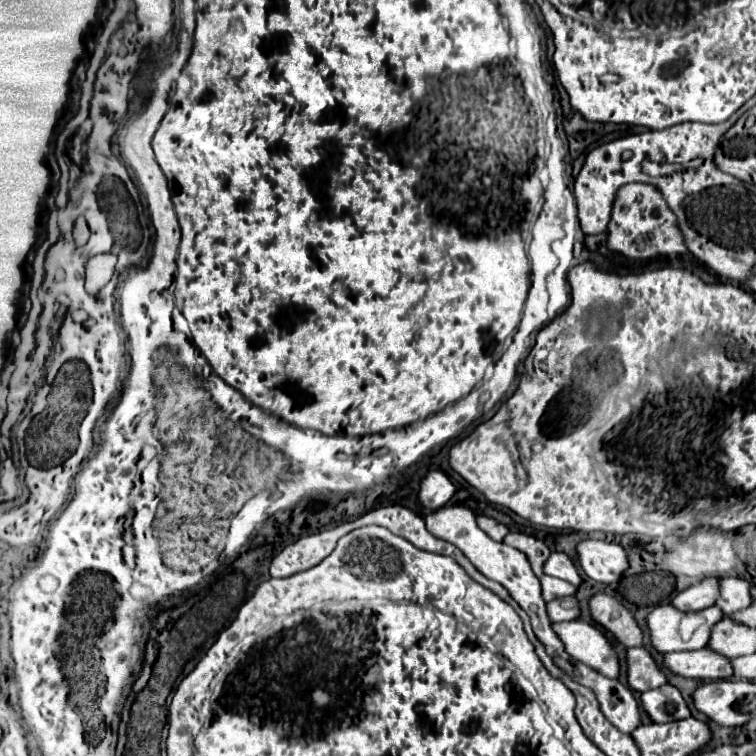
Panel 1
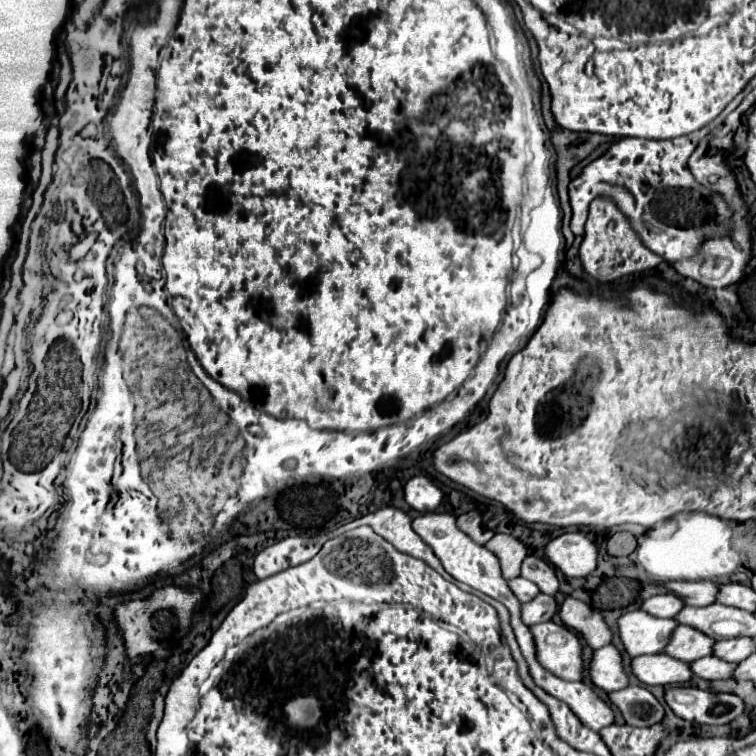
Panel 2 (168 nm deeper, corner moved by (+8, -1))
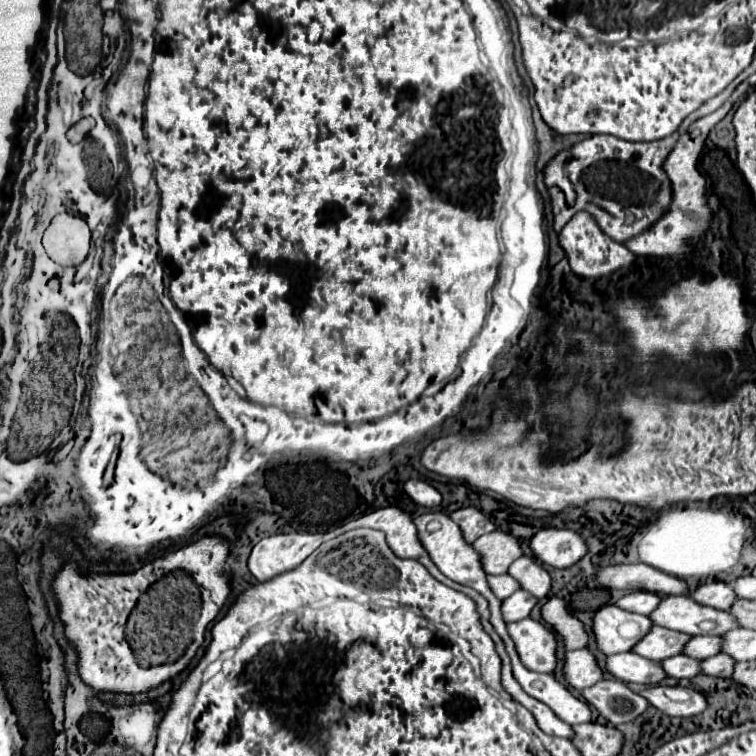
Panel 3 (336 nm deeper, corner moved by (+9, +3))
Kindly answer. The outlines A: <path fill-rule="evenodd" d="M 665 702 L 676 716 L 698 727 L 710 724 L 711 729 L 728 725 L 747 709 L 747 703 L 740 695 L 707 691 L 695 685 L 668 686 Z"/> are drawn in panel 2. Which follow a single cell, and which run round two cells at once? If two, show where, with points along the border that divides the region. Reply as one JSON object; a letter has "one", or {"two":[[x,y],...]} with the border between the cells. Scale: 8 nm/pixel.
{"A":"one"}

